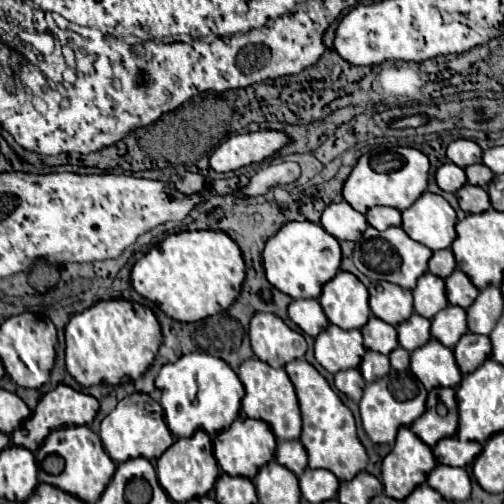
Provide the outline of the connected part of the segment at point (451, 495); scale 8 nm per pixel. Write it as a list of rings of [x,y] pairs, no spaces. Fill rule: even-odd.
[[[439,464],[431,470],[431,476],[427,476],[427,484],[449,502],[461,502],[471,496],[471,480],[465,468],[447,468]]]

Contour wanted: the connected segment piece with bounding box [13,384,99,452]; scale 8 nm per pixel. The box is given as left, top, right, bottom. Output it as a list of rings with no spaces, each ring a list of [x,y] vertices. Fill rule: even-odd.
[[[59,384],[57,388],[53,388],[51,392],[47,392],[47,394],[39,400],[39,404],[37,404],[33,416],[31,416],[27,422],[23,422],[23,424],[13,432],[13,442],[15,442],[17,446],[23,446],[23,448],[35,452],[35,450],[43,444],[43,440],[45,440],[45,436],[47,436],[49,432],[53,432],[53,430],[57,430],[57,428],[63,428],[63,426],[71,426],[71,424],[73,424],[73,426],[89,424],[89,422],[95,418],[97,410],[99,410],[99,404],[97,404],[97,400],[95,400],[93,396],[83,394],[83,392],[77,392],[77,390],[73,390],[71,386]]]

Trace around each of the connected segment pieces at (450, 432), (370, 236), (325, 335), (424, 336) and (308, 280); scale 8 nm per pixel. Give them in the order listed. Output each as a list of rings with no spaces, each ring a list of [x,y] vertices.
[[[429,408],[419,420],[411,424],[411,430],[427,444],[435,446],[441,438],[455,436],[457,432],[457,410],[449,408],[447,416],[439,416],[435,408]]]
[[[369,226],[361,240],[355,242],[355,266],[373,282],[373,280],[387,280],[401,288],[413,290],[417,280],[427,272],[427,262],[431,258],[431,250],[415,240],[411,240],[403,228],[387,228],[375,230]]]
[[[329,324],[315,338],[315,358],[327,372],[341,372],[347,368],[357,368],[363,354],[363,336],[359,330],[341,330]]]
[[[413,314],[411,318],[407,318],[403,324],[397,326],[397,332],[399,332],[399,344],[407,350],[407,352],[413,352],[417,348],[421,348],[423,344],[429,342],[431,338],[431,322],[419,314]]]
[[[309,220],[287,222],[275,236],[271,236],[263,250],[263,268],[267,280],[289,294],[291,298],[319,298],[323,286],[339,272],[341,248],[337,238],[323,230],[323,226]]]

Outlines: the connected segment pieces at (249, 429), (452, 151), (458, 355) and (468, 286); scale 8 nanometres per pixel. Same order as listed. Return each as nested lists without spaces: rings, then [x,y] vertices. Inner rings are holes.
[[[237,418],[225,432],[221,432],[213,440],[213,452],[221,470],[227,472],[229,476],[245,476],[251,480],[257,476],[263,464],[273,460],[275,446],[277,446],[277,440],[269,424],[263,420],[253,420],[253,418]]]
[[[459,138],[459,140],[453,140],[447,146],[447,158],[453,164],[457,164],[459,168],[467,168],[471,164],[479,164],[481,162],[481,156],[483,156],[483,150],[473,140]]]
[[[467,332],[461,336],[453,352],[459,370],[463,372],[463,376],[467,376],[467,372],[473,372],[475,368],[479,368],[479,364],[483,364],[483,360],[491,356],[491,342],[487,336]]]
[[[455,270],[447,280],[447,300],[449,304],[461,306],[461,308],[469,308],[475,300],[475,296],[479,294],[479,290],[473,286],[473,282],[469,280],[469,276],[461,270]]]

